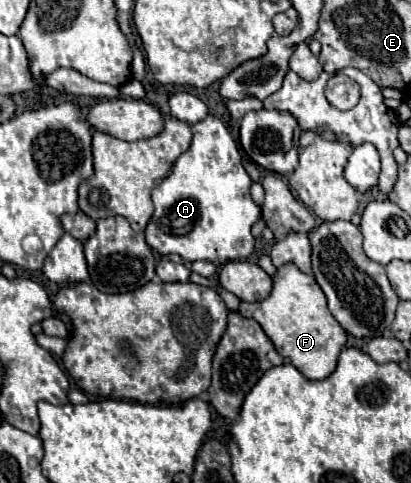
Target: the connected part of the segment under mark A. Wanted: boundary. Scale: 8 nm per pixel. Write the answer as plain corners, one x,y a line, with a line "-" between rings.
207,115
203,121
189,125
193,139
189,149
175,161
171,173
153,189
153,205
155,213
145,229
147,245
155,249
161,255
175,253
183,257
183,261
213,261
217,267
225,265
227,261
235,259
247,259
253,253
255,237
251,233
251,227
261,219
261,207
251,199
249,185
251,177
247,175
241,153
225,129
225,125
213,117

